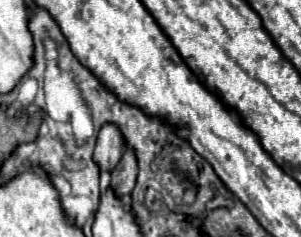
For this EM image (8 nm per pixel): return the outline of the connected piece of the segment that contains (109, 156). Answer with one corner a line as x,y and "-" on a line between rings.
114,123
102,125
102,129
98,131
98,141
94,149
94,161
98,163
98,167
104,171
112,171
120,161
124,149
126,149
126,141
118,125

